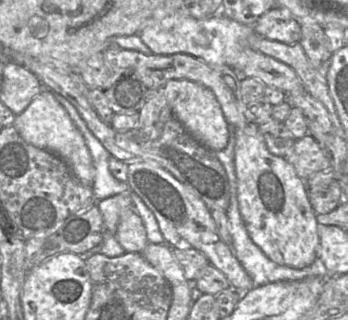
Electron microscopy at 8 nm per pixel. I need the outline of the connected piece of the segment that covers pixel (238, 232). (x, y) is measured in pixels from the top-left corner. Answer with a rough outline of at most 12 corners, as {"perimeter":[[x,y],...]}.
{"perimeter":[[235,132],[215,155],[229,182],[231,249],[254,286],[327,277],[319,257],[295,269],[278,265],[253,243],[238,206]]}

